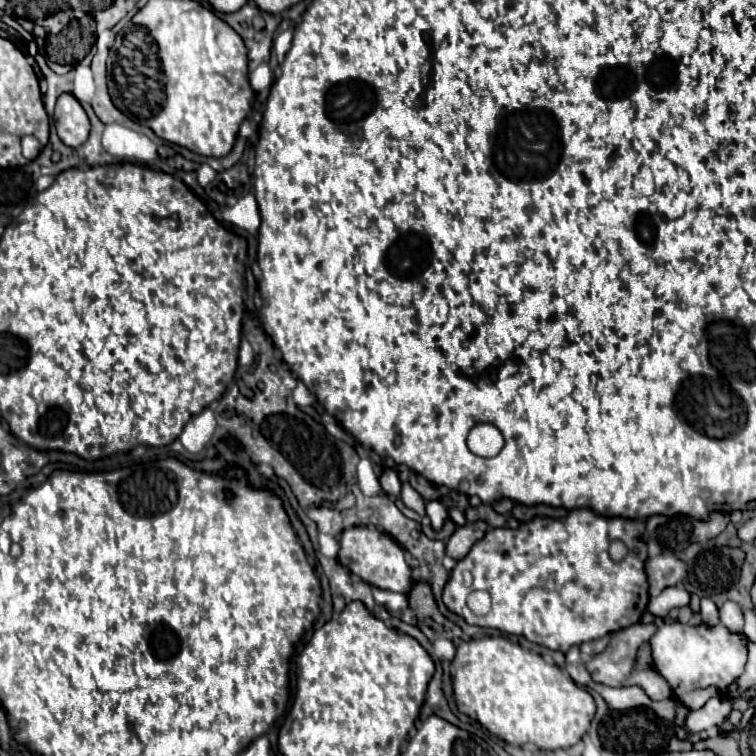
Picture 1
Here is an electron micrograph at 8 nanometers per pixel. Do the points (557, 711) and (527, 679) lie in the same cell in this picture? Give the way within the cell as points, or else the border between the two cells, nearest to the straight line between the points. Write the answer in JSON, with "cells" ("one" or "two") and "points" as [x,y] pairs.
{"cells":"one","points":[[558,707]]}

